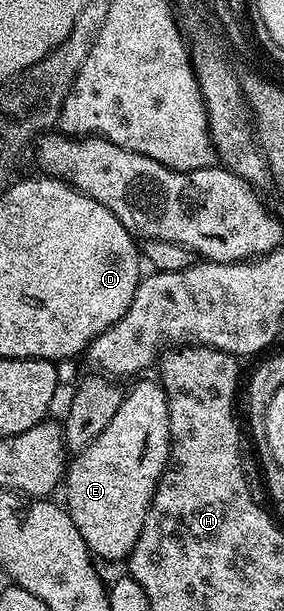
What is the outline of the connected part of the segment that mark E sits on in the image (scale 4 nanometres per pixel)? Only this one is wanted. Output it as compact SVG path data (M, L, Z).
M155 378L144 379L127 388L118 413L86 450L67 464L68 515L78 525L97 560L127 560L144 528L146 513L152 504L156 486L172 449L170 413L164 388Z

